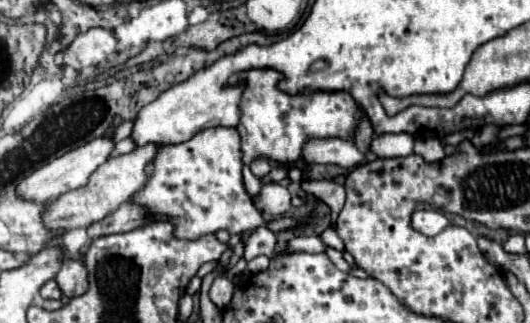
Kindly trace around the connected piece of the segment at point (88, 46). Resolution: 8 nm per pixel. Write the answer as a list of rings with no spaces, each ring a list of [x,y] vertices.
[[[89,29],[87,33],[79,35],[65,51],[63,63],[67,67],[75,67],[77,71],[99,65],[117,55],[117,37],[113,31],[107,29]]]

